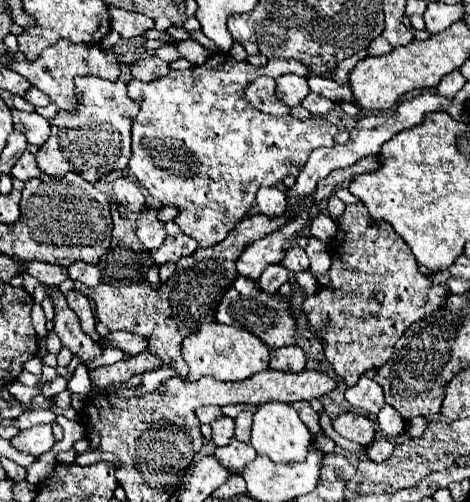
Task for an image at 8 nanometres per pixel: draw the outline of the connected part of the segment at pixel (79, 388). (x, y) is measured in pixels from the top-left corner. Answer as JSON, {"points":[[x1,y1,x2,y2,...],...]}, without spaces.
{"points":[[80,364,80,366,74,370,72,380,68,382,68,390,74,392,74,394,88,394,90,388,92,388,92,382,90,382,88,370,86,370,84,364]]}

